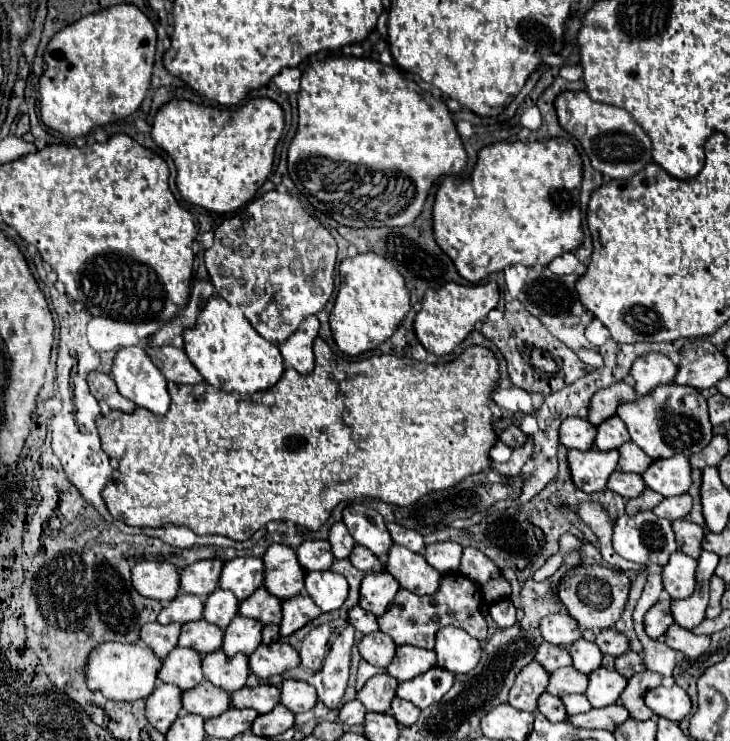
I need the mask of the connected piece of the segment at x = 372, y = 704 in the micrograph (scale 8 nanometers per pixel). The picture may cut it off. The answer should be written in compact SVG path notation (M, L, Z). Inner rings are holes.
M381 672L367 680L367 684L357 692L357 700L369 710L369 712L389 712L391 700L395 698L397 680L389 676L387 672Z

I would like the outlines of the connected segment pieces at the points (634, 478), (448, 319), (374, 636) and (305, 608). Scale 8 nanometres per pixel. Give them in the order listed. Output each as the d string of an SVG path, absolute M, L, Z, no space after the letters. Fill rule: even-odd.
M615 470L607 480L607 488L629 500L635 498L639 492L643 492L645 484L639 480L639 474L625 474Z
M493 280L471 286L451 282L441 286L439 290L427 290L421 300L421 310L415 314L413 322L415 336L427 352L437 356L449 354L457 344L461 344L471 334L477 322L485 320L485 316L489 314L489 310L497 306L497 302L499 302L499 290Z
M371 632L371 634L365 634L361 638L361 642L357 644L359 648L359 654L373 666L379 666L379 668L385 668L391 660L393 660L393 654L395 654L395 642L391 640L391 636L383 634L383 632Z
M299 594L281 602L281 608L283 608L283 618L279 624L281 638L287 638L289 634L303 628L307 622L311 622L321 614L319 606L307 594Z

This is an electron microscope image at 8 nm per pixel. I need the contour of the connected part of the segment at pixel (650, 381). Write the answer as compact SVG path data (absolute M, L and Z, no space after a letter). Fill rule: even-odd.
M649 352L639 356L631 366L631 376L635 380L635 392L639 396L651 392L659 384L673 382L677 366L659 352Z

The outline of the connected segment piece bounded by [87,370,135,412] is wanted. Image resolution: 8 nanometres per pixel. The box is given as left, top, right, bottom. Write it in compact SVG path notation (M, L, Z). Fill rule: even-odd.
M93 370L87 374L87 384L91 388L91 394L97 400L107 402L107 406L111 410L121 410L121 412L133 412L135 410L135 404L119 394L119 390L117 390L117 386L109 374Z

